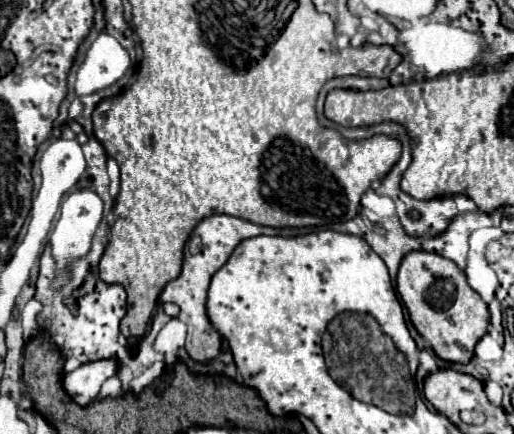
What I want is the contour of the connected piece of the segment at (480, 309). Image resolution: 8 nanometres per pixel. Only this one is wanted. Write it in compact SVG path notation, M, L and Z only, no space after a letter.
M427 251L407 253L399 267L397 293L415 329L431 345L437 357L455 363L467 363L473 357L475 343L487 331L489 309L481 295L467 285L465 273L453 261Z

